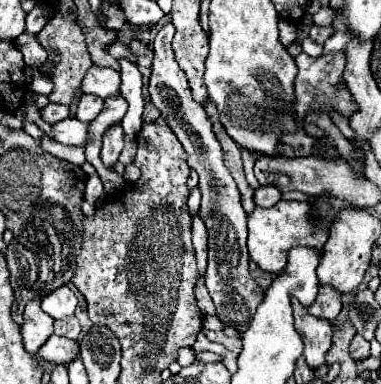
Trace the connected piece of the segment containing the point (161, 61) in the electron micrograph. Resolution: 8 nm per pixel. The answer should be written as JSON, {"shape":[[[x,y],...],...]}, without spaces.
{"shape":[[[165,24],[157,32],[157,38],[153,40],[155,60],[153,60],[153,74],[149,82],[149,94],[151,94],[151,102],[159,108],[161,116],[167,120],[177,140],[183,144],[189,156],[189,166],[199,174],[199,190],[203,196],[201,212],[203,212],[203,222],[207,224],[207,230],[209,230],[209,264],[207,264],[205,286],[217,306],[217,318],[225,326],[231,326],[239,334],[243,334],[249,328],[257,306],[263,302],[265,290],[259,288],[259,284],[249,274],[249,268],[247,268],[249,254],[245,244],[247,214],[243,212],[237,184],[231,180],[231,174],[227,172],[223,164],[223,152],[219,148],[219,142],[215,140],[211,122],[205,110],[193,100],[185,72],[175,60],[175,54],[171,48],[173,32],[175,28],[171,28],[171,24]]]}

